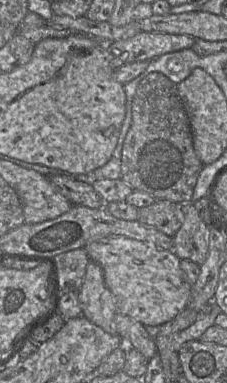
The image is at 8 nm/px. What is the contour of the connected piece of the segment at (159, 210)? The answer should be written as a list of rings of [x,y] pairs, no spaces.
[[[156,200],[149,206],[138,208],[137,220],[167,236],[174,237],[181,227],[176,204],[168,200]]]

